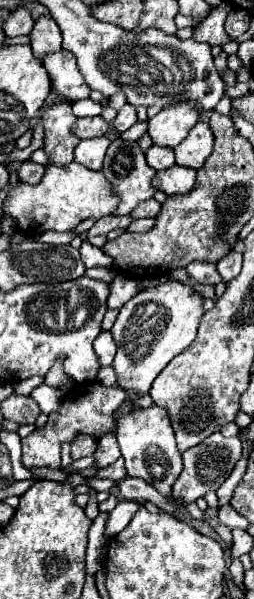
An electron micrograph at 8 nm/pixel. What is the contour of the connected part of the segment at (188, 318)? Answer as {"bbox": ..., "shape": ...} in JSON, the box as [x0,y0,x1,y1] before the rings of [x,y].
{"bbox":[110,281,205,419],"shape":[[[168,281],[164,285],[140,291],[120,309],[118,319],[110,329],[118,345],[118,353],[114,357],[112,367],[116,371],[118,383],[122,385],[122,389],[128,391],[128,397],[114,411],[114,419],[120,419],[122,415],[130,415],[132,409],[138,409],[130,393],[148,395],[158,373],[172,361],[172,357],[182,353],[196,339],[200,317],[205,313],[203,300],[204,297],[190,285]]]}

